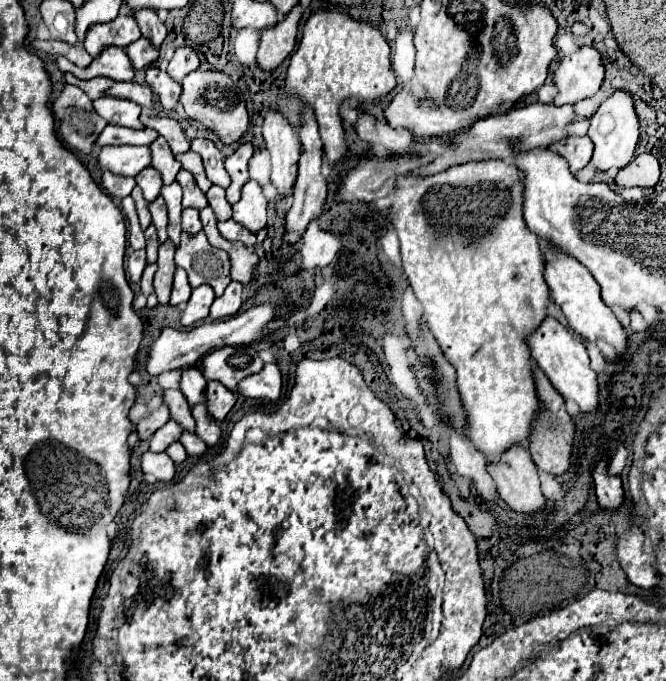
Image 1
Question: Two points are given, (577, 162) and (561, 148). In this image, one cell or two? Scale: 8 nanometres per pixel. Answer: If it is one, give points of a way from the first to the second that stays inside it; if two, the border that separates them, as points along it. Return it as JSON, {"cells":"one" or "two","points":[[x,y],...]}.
{"cells":"one","points":[[569,155]]}

